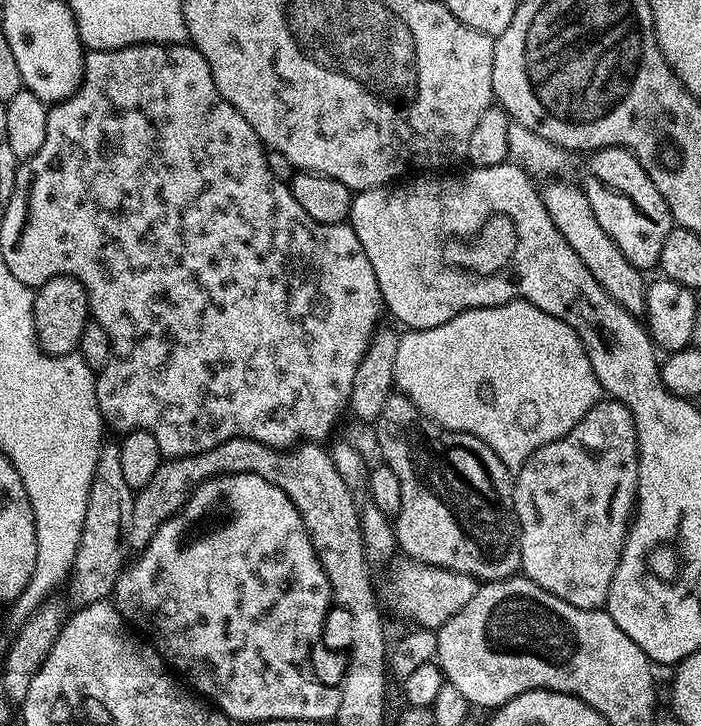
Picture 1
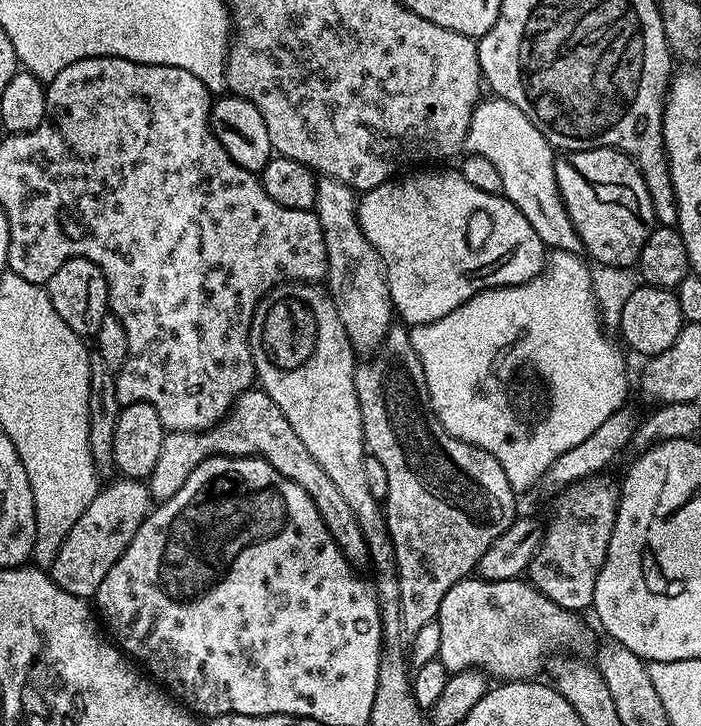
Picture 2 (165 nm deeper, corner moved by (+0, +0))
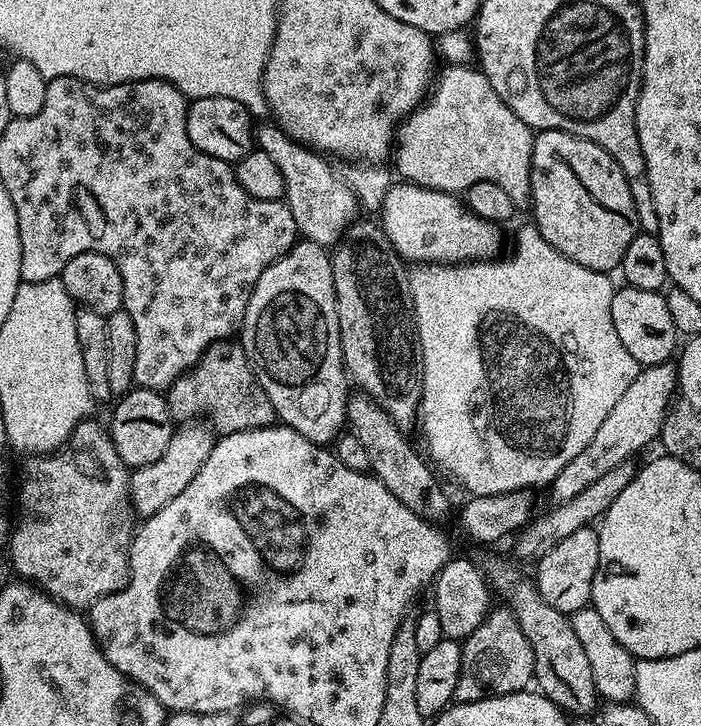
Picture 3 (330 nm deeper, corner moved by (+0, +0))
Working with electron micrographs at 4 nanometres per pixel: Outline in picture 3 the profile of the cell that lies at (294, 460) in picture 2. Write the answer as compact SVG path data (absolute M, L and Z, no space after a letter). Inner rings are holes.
M232 338L210 345L197 364L167 389L166 399L173 421L196 422L203 418L220 434L267 428L278 420L270 398L266 398L266 390L262 390L252 373L244 347Z

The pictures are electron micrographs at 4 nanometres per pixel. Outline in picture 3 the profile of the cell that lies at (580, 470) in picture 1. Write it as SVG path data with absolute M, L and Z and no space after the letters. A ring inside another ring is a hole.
M595 527L579 528L574 534L566 534L562 542L555 544L549 552L535 561L534 583L540 596L554 606L554 610L569 614L589 607L592 602L594 574L598 570L598 538Z

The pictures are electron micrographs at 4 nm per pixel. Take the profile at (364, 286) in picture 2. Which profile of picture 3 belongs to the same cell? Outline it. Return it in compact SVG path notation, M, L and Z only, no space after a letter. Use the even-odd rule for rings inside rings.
M267 123L255 125L254 144L274 161L274 166L278 166L278 174L282 174L283 201L288 205L290 214L294 214L297 233L315 244L335 245L358 216L356 195L352 193L352 187L341 173L339 176L327 164L329 161L321 153L309 148L307 144L291 140L279 124Z

